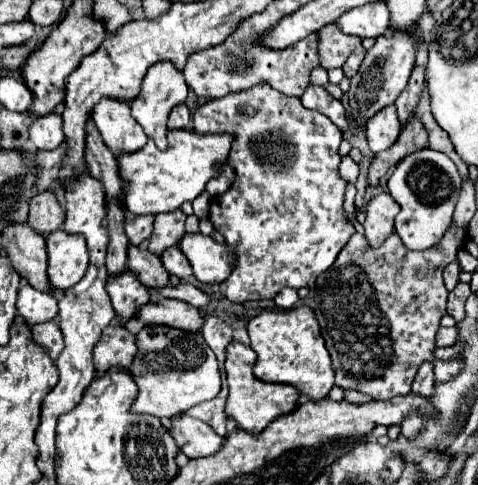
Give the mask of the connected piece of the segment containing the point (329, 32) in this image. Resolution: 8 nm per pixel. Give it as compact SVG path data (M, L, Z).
M327 24L319 32L319 62L323 68L341 68L347 56L361 44L361 38L339 32L337 24Z

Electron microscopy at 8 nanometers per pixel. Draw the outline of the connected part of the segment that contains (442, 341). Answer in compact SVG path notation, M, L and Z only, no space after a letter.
M439 328L437 338L435 338L435 346L453 346L457 338L457 328Z

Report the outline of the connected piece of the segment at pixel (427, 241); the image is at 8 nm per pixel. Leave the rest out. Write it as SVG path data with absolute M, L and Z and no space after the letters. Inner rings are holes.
M431 148L417 150L413 156L407 156L407 160L401 160L395 166L387 186L389 194L401 206L395 218L395 232L403 244L409 250L427 250L435 246L451 226L451 216L461 192L461 176L451 158Z

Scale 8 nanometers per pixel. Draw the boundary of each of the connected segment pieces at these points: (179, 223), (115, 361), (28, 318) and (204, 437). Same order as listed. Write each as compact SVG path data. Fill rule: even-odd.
M181 210L167 212L163 216L155 216L155 230L149 240L149 250L155 256L161 256L167 248L179 244L185 234L185 214Z
M111 324L103 330L101 340L93 350L95 376L103 376L111 368L127 370L135 356L135 336L119 324Z
M25 286L19 290L17 310L19 310L19 316L25 320L25 324L29 326L49 322L57 318L57 312L59 312L57 298L53 294L37 292L31 286Z
M187 414L171 418L171 428L169 428L173 440L179 444L181 452L187 454L189 458L203 458L215 454L223 438L215 436L207 424L203 424L197 418L191 418Z

